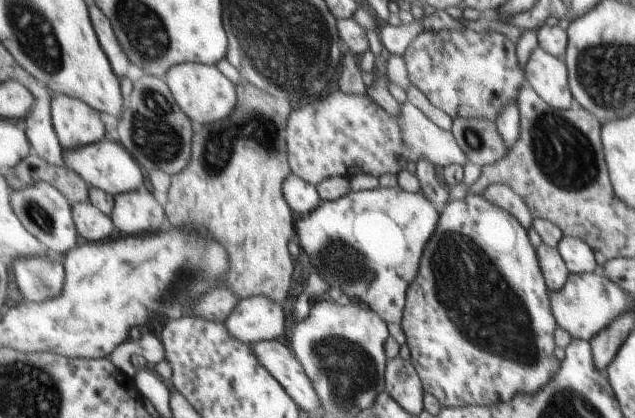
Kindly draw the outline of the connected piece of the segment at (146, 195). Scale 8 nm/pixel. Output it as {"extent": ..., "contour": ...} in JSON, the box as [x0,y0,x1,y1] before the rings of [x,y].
{"extent":[113,186,168,235],"contour":[[[147,186],[116,197],[113,214],[119,235],[143,235],[159,232],[168,223],[167,207]]]}

